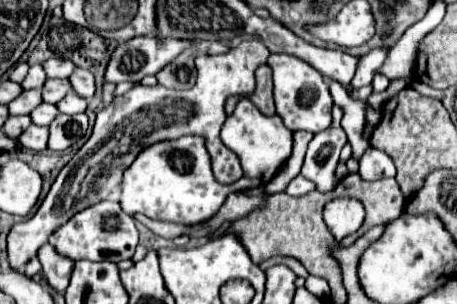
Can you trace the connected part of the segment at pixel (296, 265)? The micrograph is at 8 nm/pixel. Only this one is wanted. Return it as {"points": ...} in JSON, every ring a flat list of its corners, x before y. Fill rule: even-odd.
{"points":[[270,257,270,259,266,259,266,261,262,261,262,263,260,263,260,269,262,269,262,271,266,271,268,267,272,267,272,265,276,264,288,265,288,267,294,271,296,276,303,277,304,279,306,279,309,275,305,267,293,257]]}

